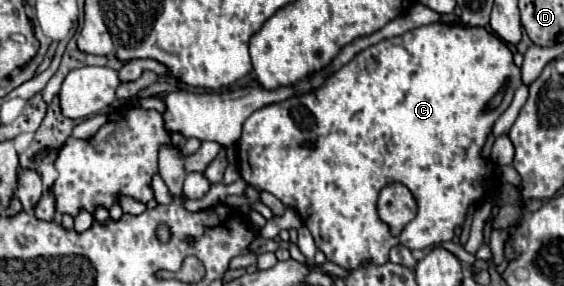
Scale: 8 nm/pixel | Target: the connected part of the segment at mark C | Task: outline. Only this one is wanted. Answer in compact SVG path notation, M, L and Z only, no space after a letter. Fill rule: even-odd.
M433 23L433 25L417 27L413 31L407 31L407 33L399 35L399 37L383 39L381 43L361 51L347 65L343 65L339 71L335 71L331 77L327 77L325 83L317 89L317 93L307 93L305 97L293 97L291 101L267 105L265 109L255 111L245 121L243 135L237 143L239 173L241 173L241 177L247 185L255 187L257 191L267 191L267 193L275 195L283 205L291 205L299 213L299 217L303 219L305 227L311 231L317 249L325 253L327 261L333 261L333 263L337 263L345 269L359 269L367 263L383 265L383 263L387 263L389 251L395 245L405 245L407 249L415 251L415 249L429 249L431 245L439 245L443 241L451 241L453 239L453 229L465 225L469 207L481 203L487 197L487 191L499 189L497 167L489 159L489 173L487 173L487 159L481 155L481 151L483 151L483 145L485 145L489 133L491 133L491 129L493 129L493 123L509 107L509 103L513 99L513 93L519 85L521 85L521 71L513 63L513 55L509 51L509 47L501 39L497 39L495 35L487 33L485 29L469 29L469 27L463 27L463 25L457 25L457 23L455 25ZM501 91L503 91L501 103L495 109L487 109L487 103ZM389 183L403 183L413 193L413 197L417 201L417 207L419 207L415 219L409 221L397 237L389 231L387 223L383 223L379 219L379 213L377 213L379 191Z

